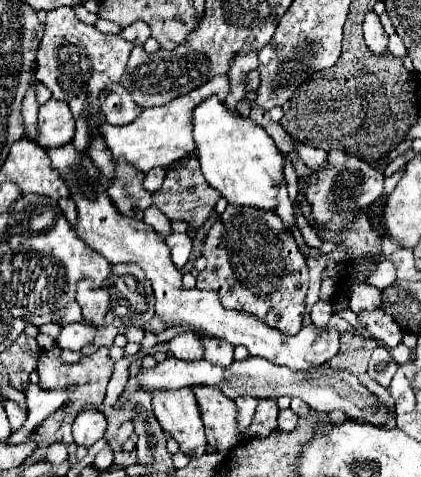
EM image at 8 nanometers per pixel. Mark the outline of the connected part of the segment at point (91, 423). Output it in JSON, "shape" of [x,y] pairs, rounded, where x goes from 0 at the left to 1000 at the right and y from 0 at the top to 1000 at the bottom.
{"shape":[[[211,855],[183,868],[178,885],[173,885],[173,922],[183,935],[221,935],[230,922],[240,922],[249,914],[254,901],[254,881],[245,872],[245,864]]]}

